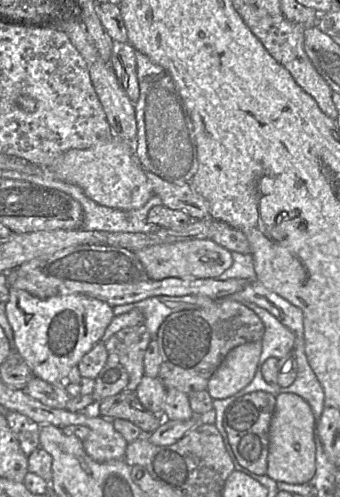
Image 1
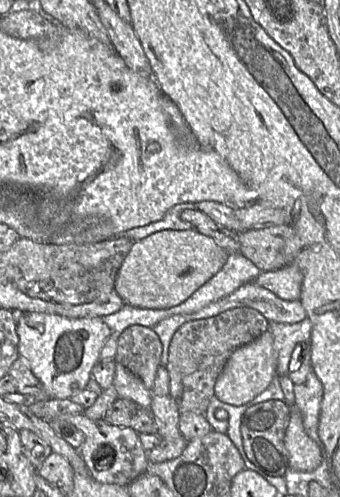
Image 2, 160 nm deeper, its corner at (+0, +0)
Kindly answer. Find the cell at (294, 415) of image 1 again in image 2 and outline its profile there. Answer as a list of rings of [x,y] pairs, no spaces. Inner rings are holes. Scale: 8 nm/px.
[[[290,406],[290,418],[284,438],[289,457],[289,468],[300,472],[315,470],[322,462],[317,443],[305,432],[302,415],[297,406]]]

